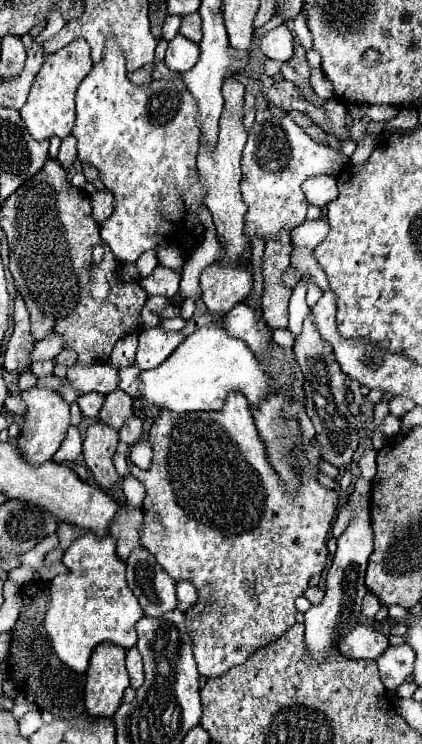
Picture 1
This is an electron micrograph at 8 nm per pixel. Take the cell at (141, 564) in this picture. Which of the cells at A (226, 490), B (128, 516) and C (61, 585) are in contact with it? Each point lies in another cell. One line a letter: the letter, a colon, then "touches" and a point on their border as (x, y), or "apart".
A: touches (159, 563)
B: touches (131, 552)
C: touches (132, 590)

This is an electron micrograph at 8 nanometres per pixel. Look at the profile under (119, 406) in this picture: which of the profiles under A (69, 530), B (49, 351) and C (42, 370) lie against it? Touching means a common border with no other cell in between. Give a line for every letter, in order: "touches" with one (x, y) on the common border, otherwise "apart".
A: apart
B: apart
C: apart

